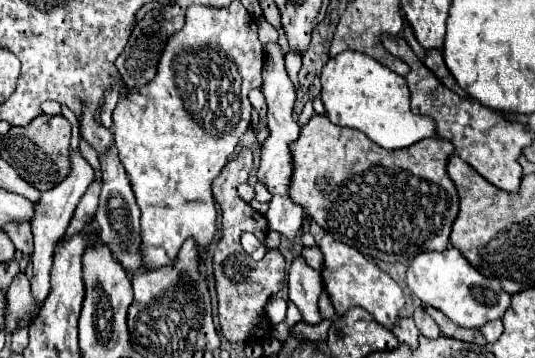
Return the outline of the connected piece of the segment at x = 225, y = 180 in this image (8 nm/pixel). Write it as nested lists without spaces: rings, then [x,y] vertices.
[[[242,148],[240,154],[232,162],[228,162],[212,182],[212,192],[216,202],[220,204],[220,214],[222,214],[220,240],[214,252],[214,280],[218,290],[222,334],[230,342],[246,342],[254,330],[266,330],[266,332],[272,330],[264,314],[264,306],[272,294],[282,290],[286,278],[284,258],[278,250],[268,250],[268,254],[260,262],[254,262],[240,246],[240,236],[244,232],[254,232],[254,236],[258,236],[260,240],[264,240],[268,234],[266,218],[260,212],[252,210],[250,204],[246,204],[236,192],[236,188],[248,180],[250,170],[252,170],[252,150]]]

